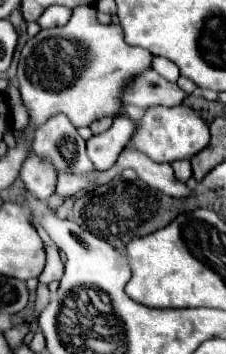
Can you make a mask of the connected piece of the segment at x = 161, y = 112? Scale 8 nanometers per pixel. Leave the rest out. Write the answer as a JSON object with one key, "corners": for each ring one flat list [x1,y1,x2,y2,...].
{"corners":[[151,106,145,110,141,120,141,128,131,138,129,146,145,152,155,162,175,162,185,160,201,152,209,144,209,128,201,120,201,116,185,106,165,108,165,106]]}

